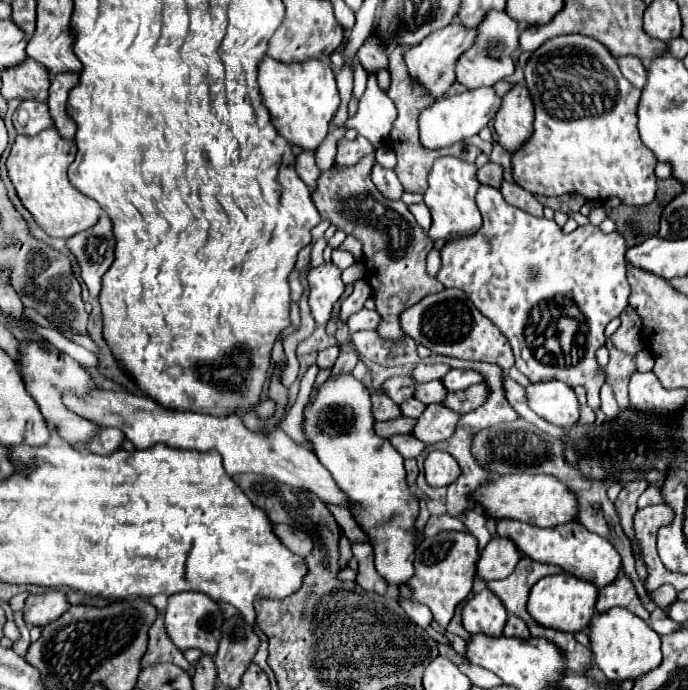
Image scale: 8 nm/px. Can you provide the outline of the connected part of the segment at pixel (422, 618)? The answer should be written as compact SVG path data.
M409 600L401 602L401 606L403 606L403 610L409 614L409 618L421 628L425 629L431 624L433 615L427 606L421 605L420 603L409 602Z

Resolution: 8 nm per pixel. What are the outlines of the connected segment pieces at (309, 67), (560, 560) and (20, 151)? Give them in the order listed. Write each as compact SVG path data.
M265 56L259 62L259 86L275 130L291 146L315 150L325 140L327 126L339 108L335 74L327 62L309 60L301 64L283 64Z
M493 518L493 522L495 522L497 534L501 538L513 540L515 546L519 548L519 552L523 552L525 556L533 558L535 562L561 566L565 572L569 572L581 580L589 580L597 588L613 582L613 578L621 570L621 556L615 552L611 542L607 538L601 538L601 536L585 530L585 526L581 526L577 522L567 522L565 526L555 526L553 530L543 530L543 528L523 524L519 520L509 520L509 518Z
M45 128L33 138L17 136L7 158L7 174L21 204L31 212L37 226L53 238L69 238L83 232L101 216L101 206L93 198L77 192L67 178L67 168L75 160L75 150L73 142L57 138L57 130Z

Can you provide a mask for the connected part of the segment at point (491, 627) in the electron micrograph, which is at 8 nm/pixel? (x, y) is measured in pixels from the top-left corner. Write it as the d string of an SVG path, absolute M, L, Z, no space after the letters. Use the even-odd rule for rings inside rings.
M489 588L475 594L463 608L463 628L469 634L501 636L505 622L507 610Z

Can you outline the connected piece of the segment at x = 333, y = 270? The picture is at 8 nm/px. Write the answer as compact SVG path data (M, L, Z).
M323 262L321 266L309 270L307 282L309 282L309 306L311 314L317 324L327 324L331 318L331 308L343 294L345 286L341 282L341 270L333 266L331 262Z

